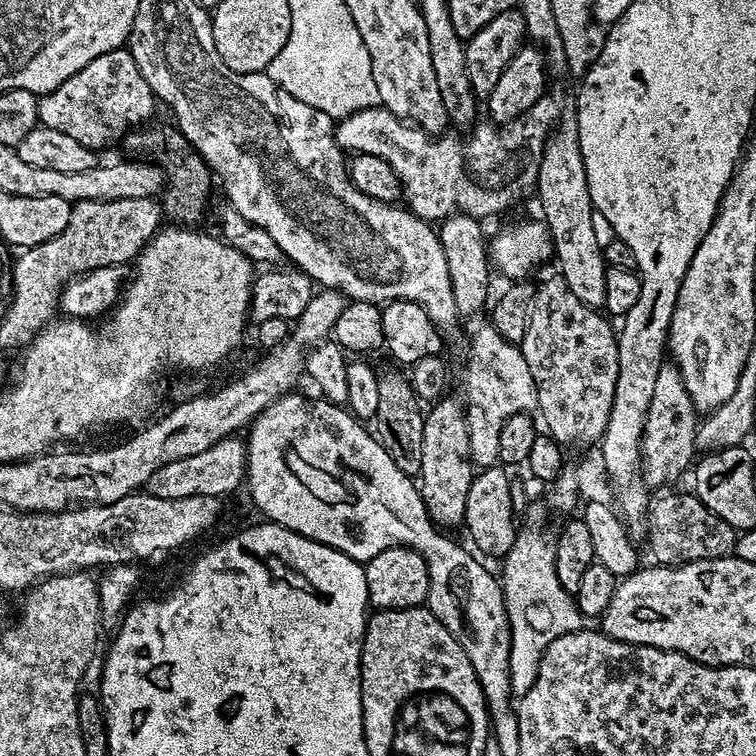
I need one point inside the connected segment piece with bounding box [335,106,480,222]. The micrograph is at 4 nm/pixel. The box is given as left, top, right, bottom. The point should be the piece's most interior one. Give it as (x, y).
(437, 173)

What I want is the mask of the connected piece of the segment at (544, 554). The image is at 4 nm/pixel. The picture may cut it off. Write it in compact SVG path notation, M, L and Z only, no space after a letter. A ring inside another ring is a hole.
M543 503L540 504L529 506L528 513L524 516L525 524L519 525L516 544L502 560L504 604L508 607L508 624L512 627L510 682L517 697L524 696L526 690L534 686L534 678L538 674L546 646L550 646L554 638L579 632L582 628L582 617L576 609L573 593L565 590L562 582L558 582L558 574L554 570L556 542L553 533L544 532L546 508Z

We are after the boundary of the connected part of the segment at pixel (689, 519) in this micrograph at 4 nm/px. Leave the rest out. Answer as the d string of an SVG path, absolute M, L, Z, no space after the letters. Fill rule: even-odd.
M691 491L684 492L681 496L664 496L660 501L651 505L646 517L648 540L652 543L652 552L657 556L659 563L664 566L689 564L699 560L713 560L723 556L731 556L736 550L737 529L730 526L730 522L722 522L718 514L714 514Z

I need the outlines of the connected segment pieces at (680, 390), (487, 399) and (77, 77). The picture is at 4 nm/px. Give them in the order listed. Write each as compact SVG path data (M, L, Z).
M665 362L662 370L658 370L654 398L650 398L648 421L644 423L644 437L640 440L640 462L645 485L672 484L687 468L689 471L693 467L698 452L697 423L698 413L682 382L680 369L671 362Z
M491 326L480 328L473 334L472 345L468 348L468 364L476 368L476 376L465 378L463 399L466 401L472 463L481 470L491 468L499 461L503 424L512 415L536 408L536 383L519 347L513 341L505 340Z
M127 47L115 48L94 58L90 66L82 66L82 70L74 74L74 78L66 78L62 86L58 86L53 92L43 93L38 101L39 123L45 124L50 130L62 130L62 134L70 134L70 138L82 142L82 146L97 150L103 150L111 140L118 139L120 135L123 137L129 131L128 124L146 123L158 109L156 96L150 90L146 78L142 78L142 70L138 70Z

